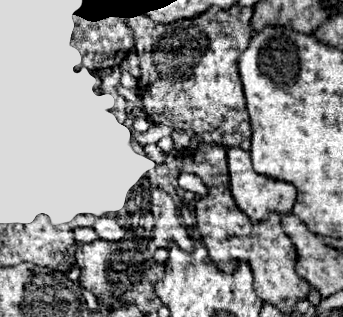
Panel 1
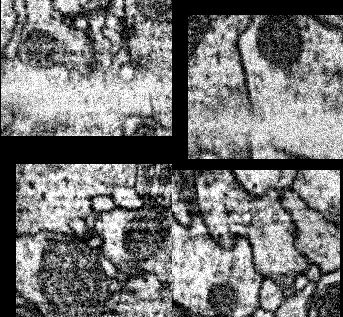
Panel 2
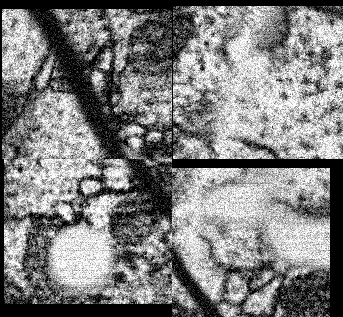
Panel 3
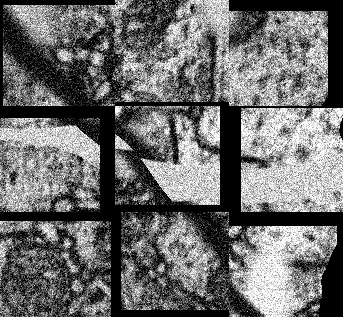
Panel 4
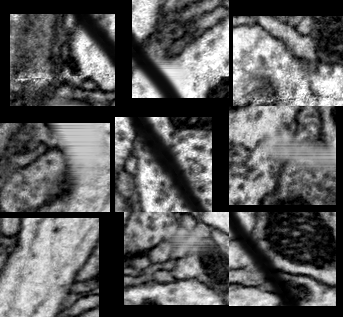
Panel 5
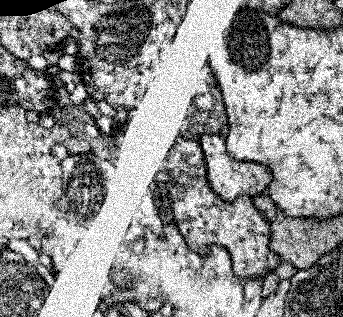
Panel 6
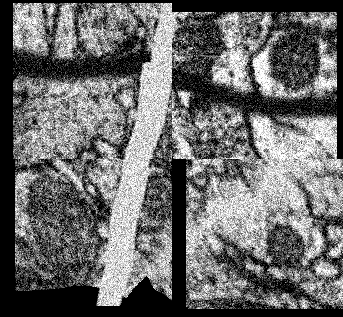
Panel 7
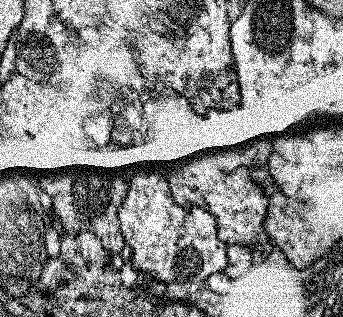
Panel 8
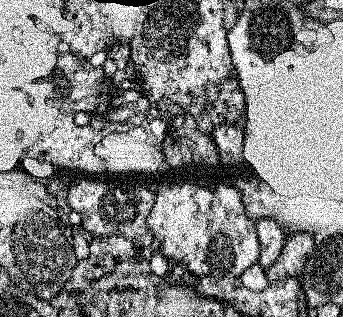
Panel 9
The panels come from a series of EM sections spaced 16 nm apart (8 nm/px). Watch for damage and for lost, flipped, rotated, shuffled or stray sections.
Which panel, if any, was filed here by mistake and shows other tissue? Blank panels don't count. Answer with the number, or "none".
5

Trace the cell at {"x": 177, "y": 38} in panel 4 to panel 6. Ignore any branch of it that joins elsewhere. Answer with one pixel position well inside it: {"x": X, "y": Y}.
{"x": 133, "y": 57}

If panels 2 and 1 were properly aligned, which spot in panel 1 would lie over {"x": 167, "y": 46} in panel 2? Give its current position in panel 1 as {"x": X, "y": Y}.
{"x": 182, "y": 103}

